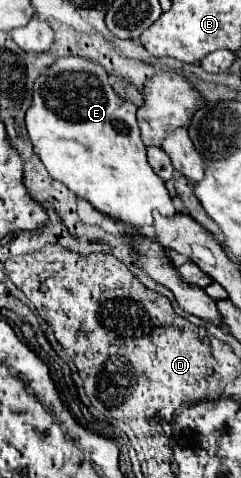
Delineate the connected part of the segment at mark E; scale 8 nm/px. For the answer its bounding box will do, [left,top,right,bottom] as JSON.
[26,54,174,228]

